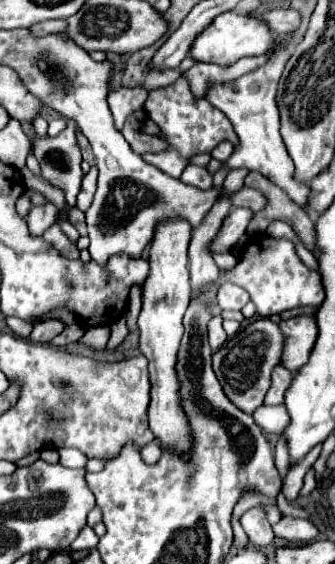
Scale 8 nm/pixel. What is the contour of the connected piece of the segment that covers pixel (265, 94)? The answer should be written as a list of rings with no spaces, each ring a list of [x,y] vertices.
[[[279,45],[271,53],[269,63],[265,67],[259,67],[257,71],[247,73],[233,81],[213,83],[207,89],[205,99],[227,115],[227,119],[235,127],[235,133],[239,135],[239,147],[235,147],[235,151],[233,151],[231,159],[225,163],[225,167],[229,167],[229,169],[245,167],[249,171],[259,171],[269,181],[273,181],[277,187],[281,187],[289,195],[291,201],[295,201],[301,207],[307,207],[311,189],[309,189],[309,185],[299,183],[293,177],[295,165],[279,135],[279,109],[275,103],[275,95],[277,95],[277,83],[279,83],[279,77],[281,77],[281,71],[283,71],[287,59],[289,59],[289,51]]]

